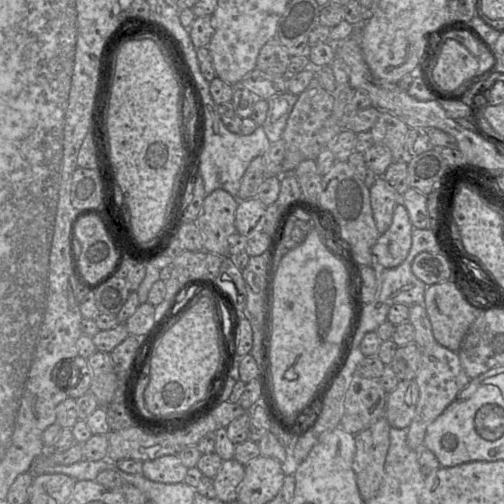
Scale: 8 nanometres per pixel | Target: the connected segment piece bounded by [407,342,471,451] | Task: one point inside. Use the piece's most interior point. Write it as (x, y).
(441, 377)

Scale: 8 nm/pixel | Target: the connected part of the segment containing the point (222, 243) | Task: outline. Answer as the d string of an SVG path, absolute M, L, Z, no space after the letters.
M223 189L206 195L195 223L202 237L204 250L220 257L228 254L228 237L236 233L235 212L239 200Z

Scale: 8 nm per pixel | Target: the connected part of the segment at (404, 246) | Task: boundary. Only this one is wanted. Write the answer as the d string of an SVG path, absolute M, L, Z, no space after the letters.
M397 204L390 227L380 234L372 247L376 264L384 268L394 268L400 265L410 251L413 228L407 209L403 204Z

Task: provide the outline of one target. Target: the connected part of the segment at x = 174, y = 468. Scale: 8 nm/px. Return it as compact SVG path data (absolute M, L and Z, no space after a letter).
M164 455L142 464L142 475L145 478L165 484L184 482L187 470L178 455Z

